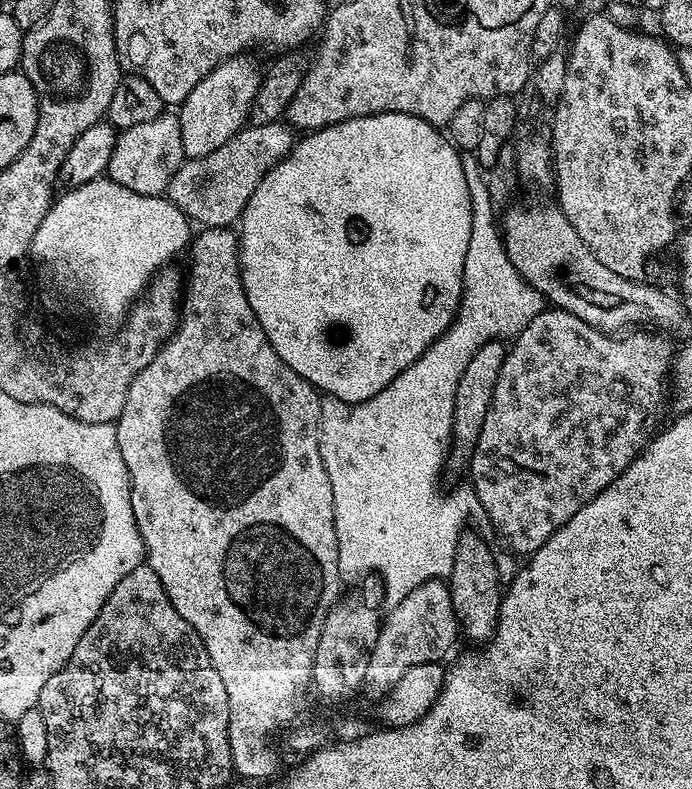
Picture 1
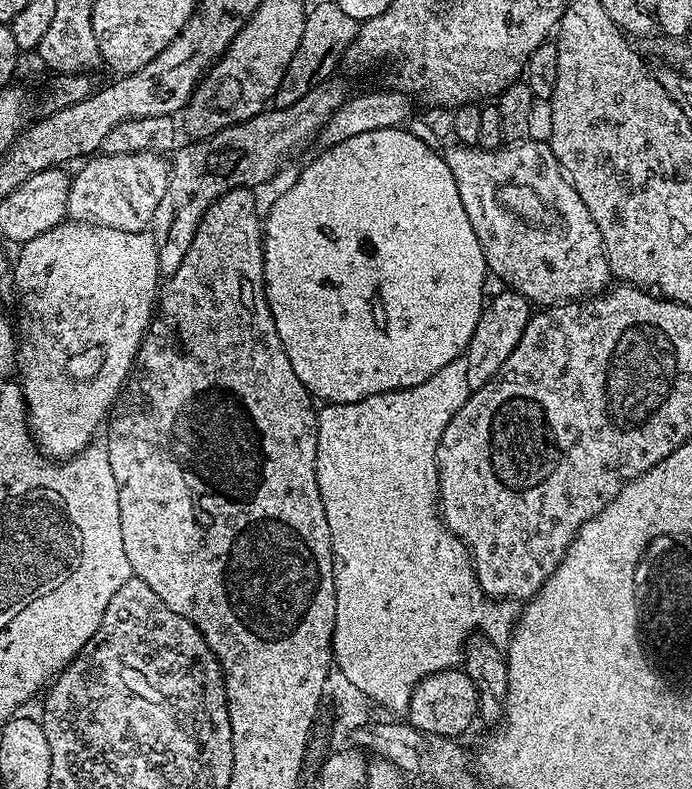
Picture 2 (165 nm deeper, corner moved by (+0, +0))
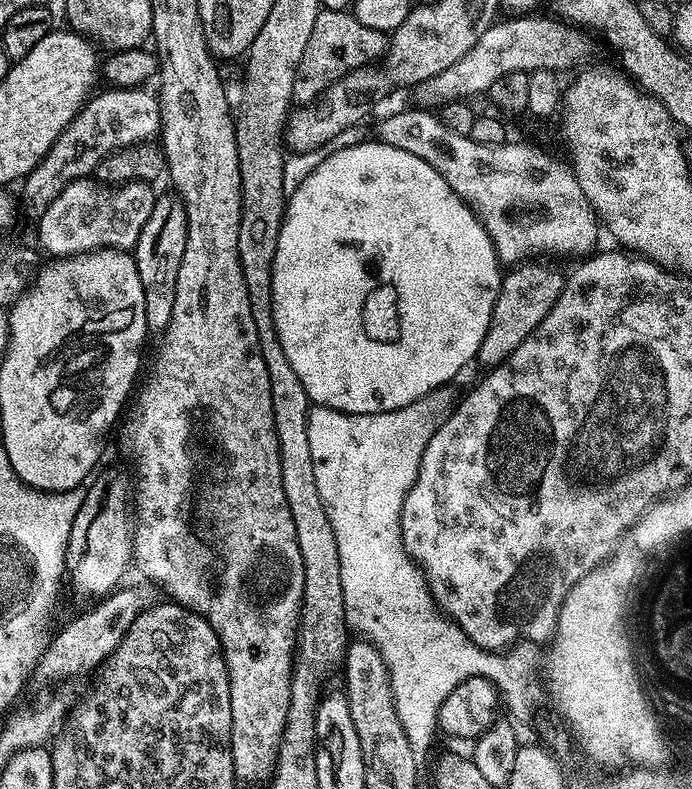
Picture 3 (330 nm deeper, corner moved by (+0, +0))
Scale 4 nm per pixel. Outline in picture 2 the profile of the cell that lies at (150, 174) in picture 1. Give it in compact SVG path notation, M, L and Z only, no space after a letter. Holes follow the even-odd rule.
M135 152L134 154L96 154L85 159L77 172L72 176L72 185L68 195L67 215L76 222L101 224L114 230L142 232L151 225L154 210L158 210L158 202L162 202L162 194L168 181L169 161L158 152Z

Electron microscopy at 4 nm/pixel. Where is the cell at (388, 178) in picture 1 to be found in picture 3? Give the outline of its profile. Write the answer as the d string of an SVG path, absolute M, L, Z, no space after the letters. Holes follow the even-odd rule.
M352 144L318 161L287 197L272 267L274 326L278 330L278 342L282 342L282 350L286 350L286 358L290 358L290 366L294 366L294 374L298 374L302 386L306 386L306 394L313 405L346 414L389 412L410 406L410 402L430 394L435 388L451 385L451 380L471 360L479 357L482 338L486 338L494 314L501 279L502 261L496 255L484 223L449 186L446 178L430 166L430 162L422 162L422 158L414 158L414 154L406 154L406 150L398 150L389 144Z

